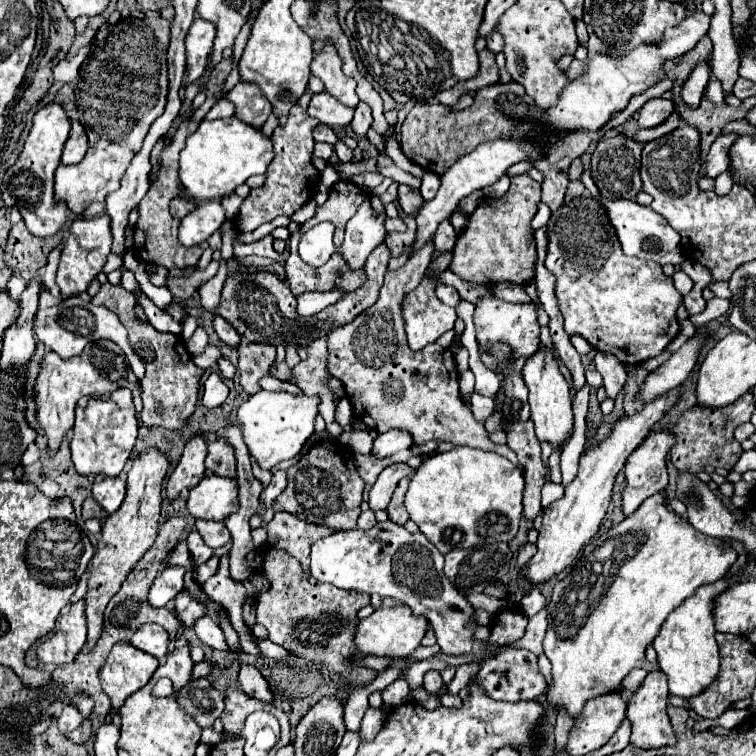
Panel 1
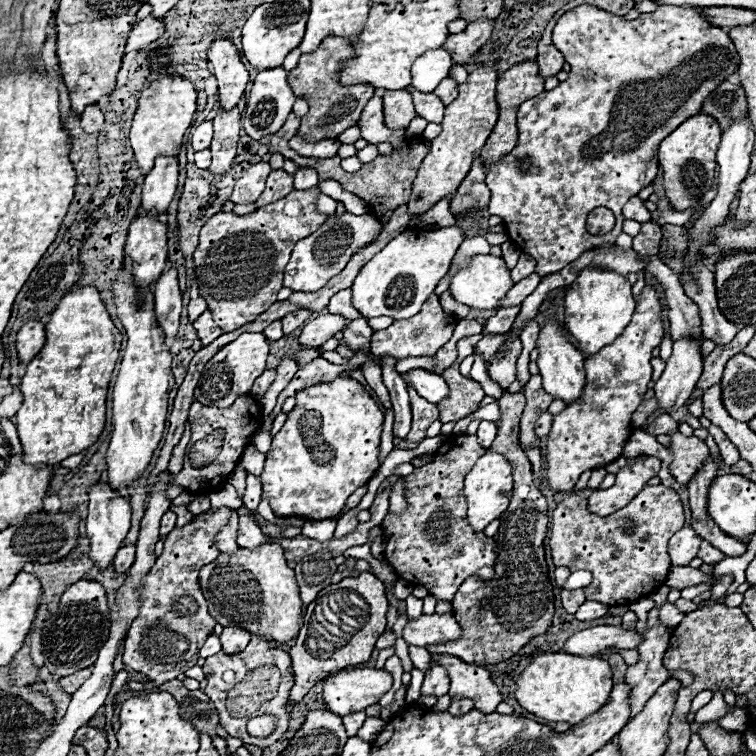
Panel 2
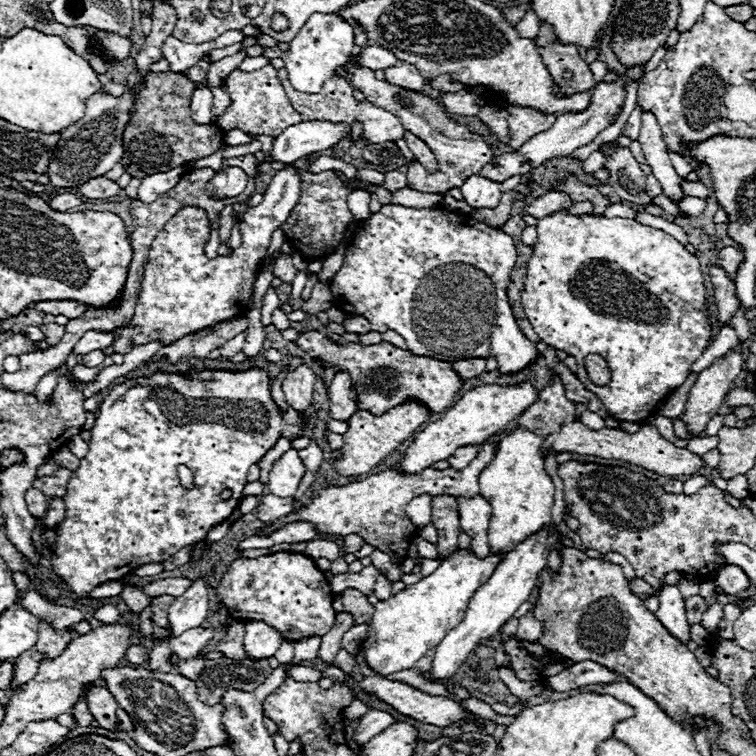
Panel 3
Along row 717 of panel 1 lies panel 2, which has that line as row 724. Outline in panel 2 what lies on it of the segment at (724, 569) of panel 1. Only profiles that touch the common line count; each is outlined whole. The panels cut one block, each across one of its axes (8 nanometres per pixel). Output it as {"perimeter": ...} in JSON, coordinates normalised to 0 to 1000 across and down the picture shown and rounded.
{"perimeter":[[[730,862],[712,868],[685,897],[683,926],[698,942],[728,952],[751,955],[757,960],[767,958],[783,942],[791,942],[807,929],[810,915],[810,889],[796,870],[767,870],[749,862]]]}

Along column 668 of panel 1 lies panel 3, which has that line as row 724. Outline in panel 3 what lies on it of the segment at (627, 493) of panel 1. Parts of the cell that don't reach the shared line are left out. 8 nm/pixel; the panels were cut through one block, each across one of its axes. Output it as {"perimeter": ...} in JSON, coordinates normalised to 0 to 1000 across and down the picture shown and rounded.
{"perimeter":[[[481,894],[476,899],[476,913],[484,915],[484,918],[495,918],[500,921],[500,926],[516,931],[521,939],[526,939],[529,944],[534,947],[542,947],[548,952],[556,952],[561,958],[574,958],[579,963],[587,963],[587,960],[595,960],[595,958],[603,958],[606,952],[614,952],[619,947],[619,942],[601,926],[595,923],[587,923],[587,921],[569,921],[569,918],[561,918],[534,902],[521,902],[521,899],[513,899],[513,897],[497,897],[497,894]]]}

